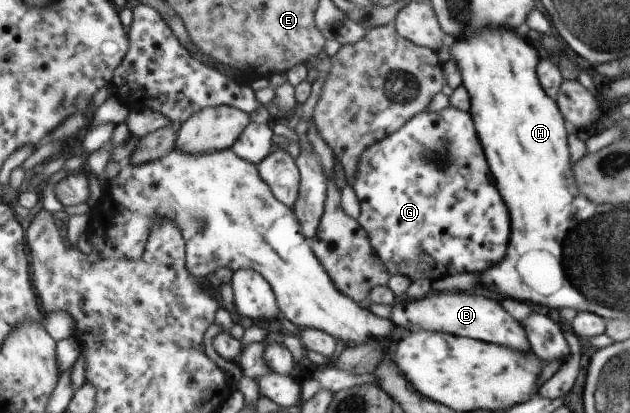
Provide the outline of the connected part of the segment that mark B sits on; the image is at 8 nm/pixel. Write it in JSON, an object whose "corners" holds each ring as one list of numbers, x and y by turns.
{"corners":[[431,292,423,299,415,301,399,301,391,309,391,323,404,328,407,333,416,333,422,330,442,332,445,334,464,336,484,343,494,344,519,354,529,354,533,351,530,347,529,337,525,327,513,318,504,307,491,297,483,297,483,293]]}

